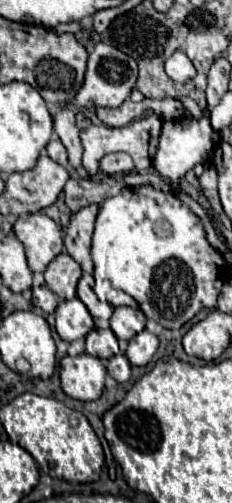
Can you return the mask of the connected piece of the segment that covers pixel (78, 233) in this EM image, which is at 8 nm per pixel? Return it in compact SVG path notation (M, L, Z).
M91 204L71 214L71 222L63 238L67 254L73 260L77 260L81 270L87 274L93 272L93 260L91 260L89 250L91 250L91 236L93 236L93 224L95 224L97 212L99 212L99 204Z

